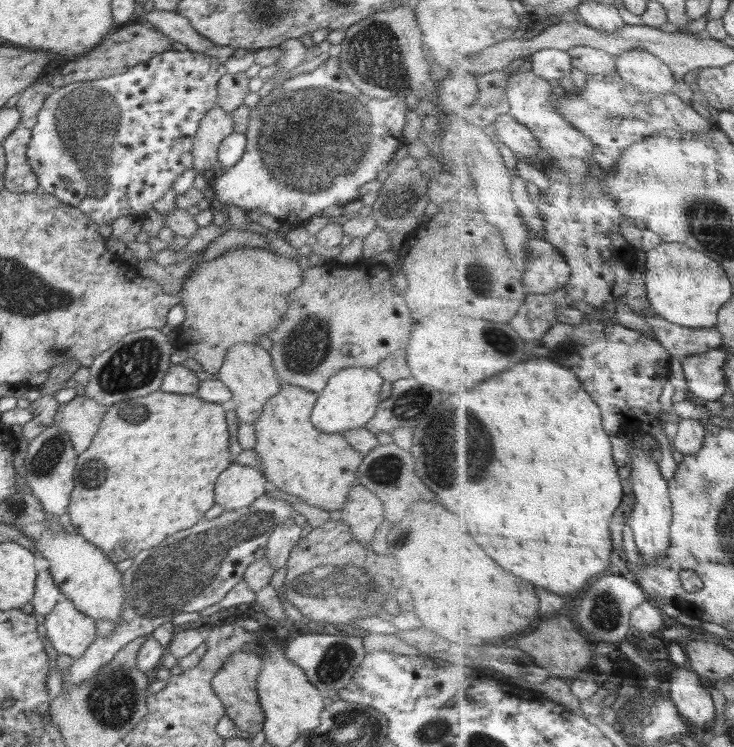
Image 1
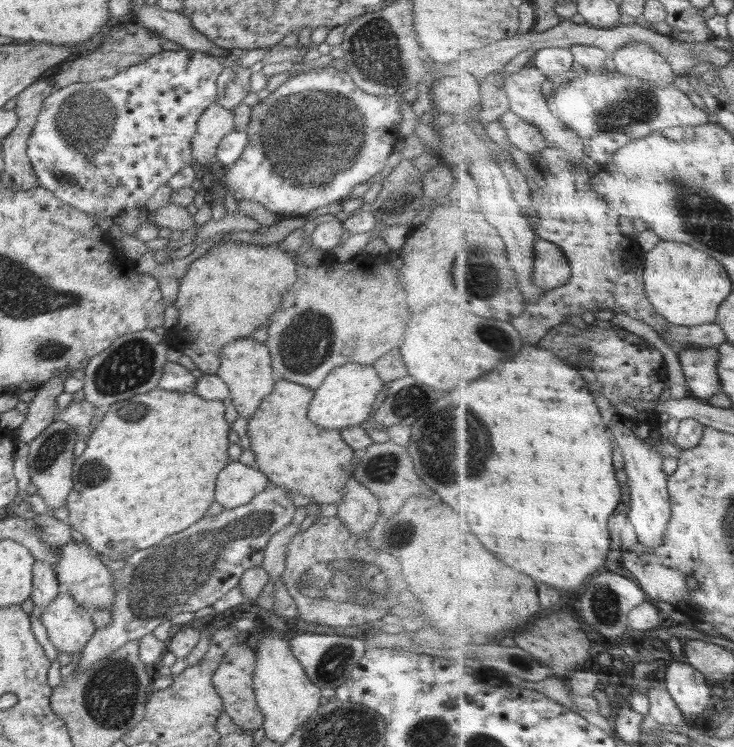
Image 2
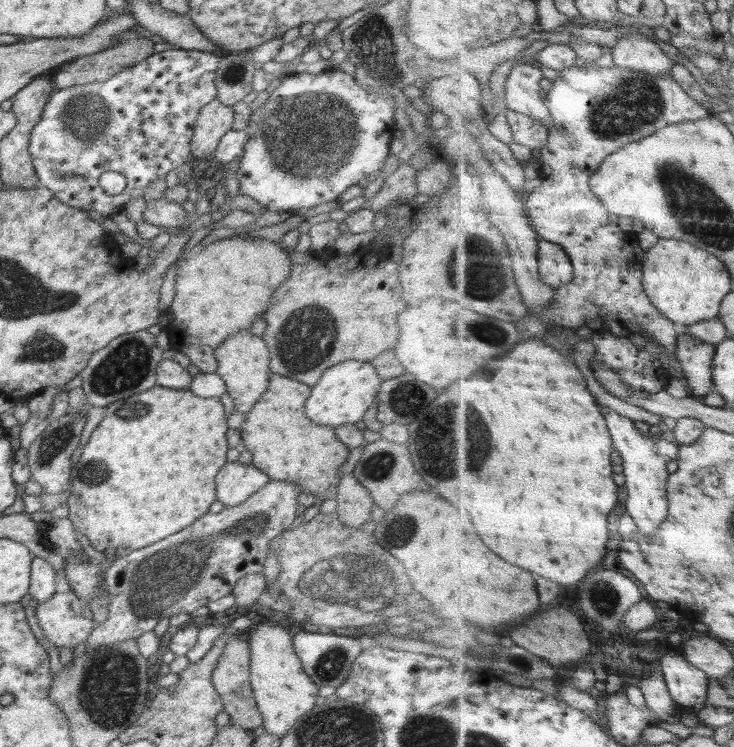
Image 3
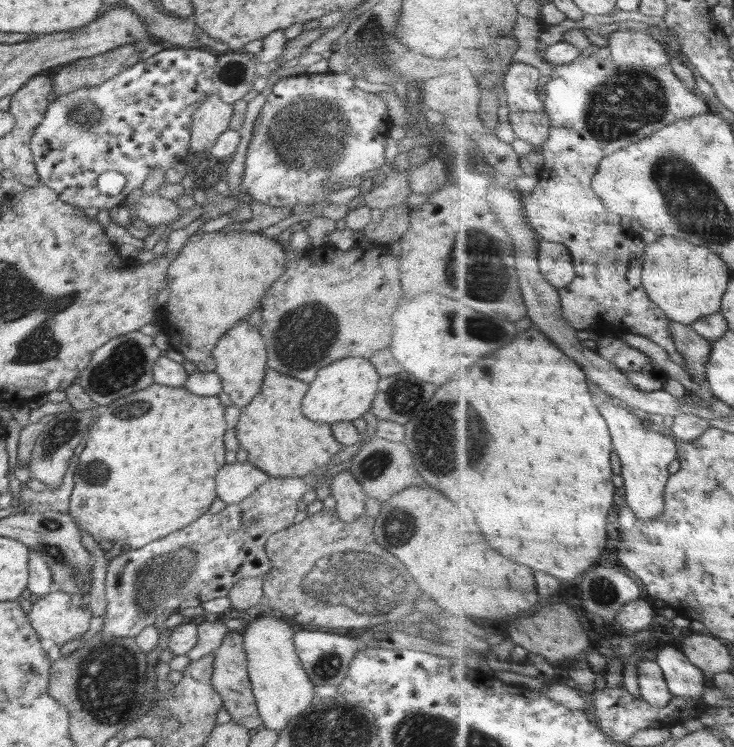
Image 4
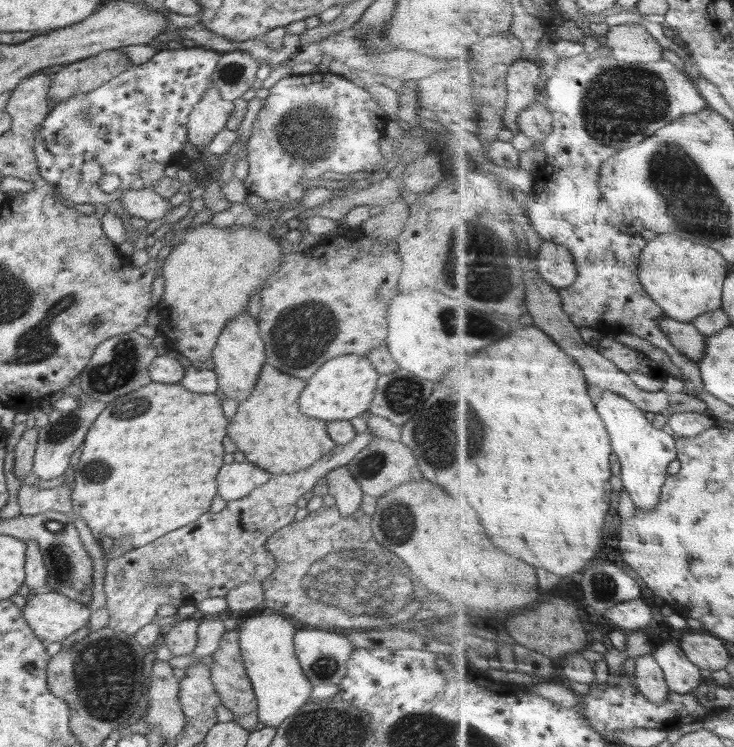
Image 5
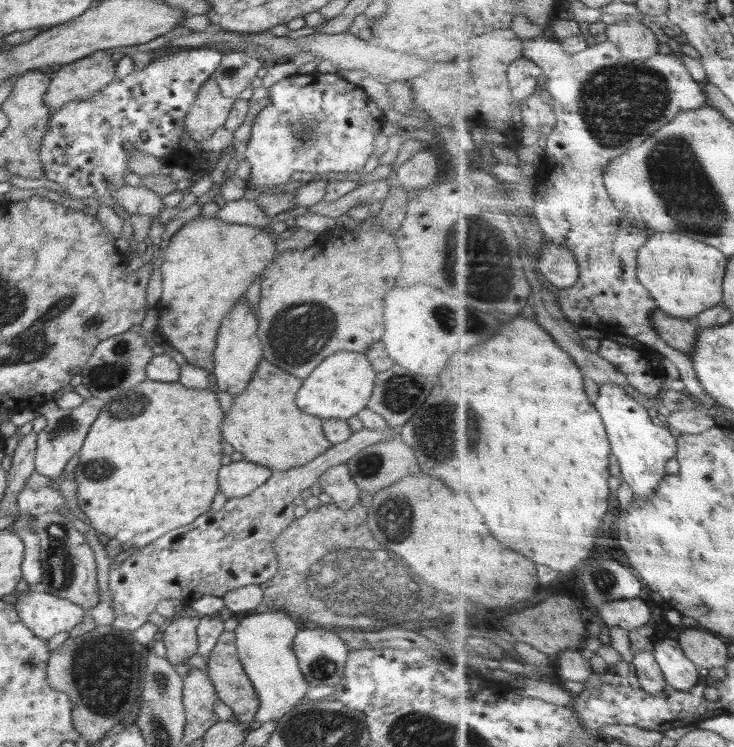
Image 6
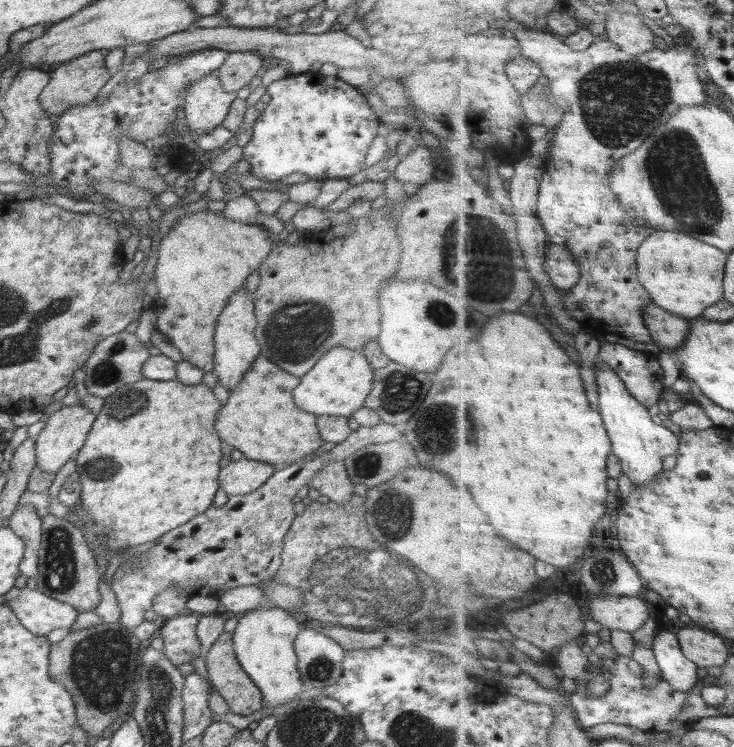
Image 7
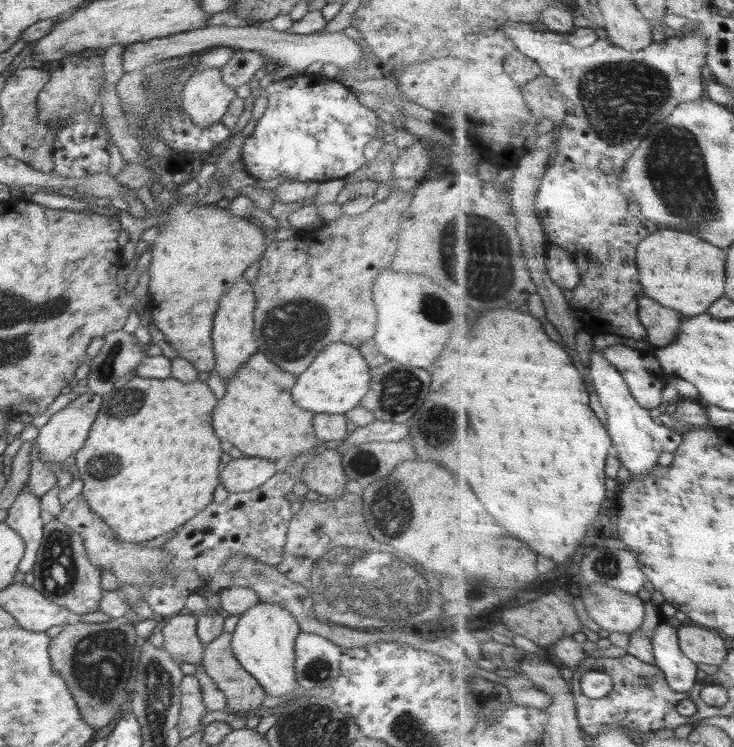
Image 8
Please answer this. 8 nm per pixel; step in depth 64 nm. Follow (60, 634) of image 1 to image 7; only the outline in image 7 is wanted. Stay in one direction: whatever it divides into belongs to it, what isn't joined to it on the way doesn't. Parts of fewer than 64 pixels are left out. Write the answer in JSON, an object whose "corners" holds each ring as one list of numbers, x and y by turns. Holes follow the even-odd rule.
{"corners":[[12,587,4,602,29,632,47,637,55,629,71,629,80,613,74,606,46,596,38,589]]}

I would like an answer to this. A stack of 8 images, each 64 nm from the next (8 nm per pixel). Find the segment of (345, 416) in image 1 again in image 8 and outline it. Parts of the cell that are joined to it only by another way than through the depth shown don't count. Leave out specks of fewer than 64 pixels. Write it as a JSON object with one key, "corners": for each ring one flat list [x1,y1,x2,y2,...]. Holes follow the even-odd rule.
{"corners":[[328,344,314,357,309,367,297,375,296,384,290,389,292,401,306,411,313,413,345,415,360,405,368,392,371,374,369,364,361,352,350,344]]}

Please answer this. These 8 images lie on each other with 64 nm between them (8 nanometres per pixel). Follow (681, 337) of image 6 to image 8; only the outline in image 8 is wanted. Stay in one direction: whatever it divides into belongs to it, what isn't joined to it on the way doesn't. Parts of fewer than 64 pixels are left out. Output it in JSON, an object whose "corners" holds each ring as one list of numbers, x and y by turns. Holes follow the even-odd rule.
{"corners":[[646,293,639,296,639,304,642,324,650,333,649,342,657,348,672,344,681,333,681,322,686,315,675,308,663,305]]}

